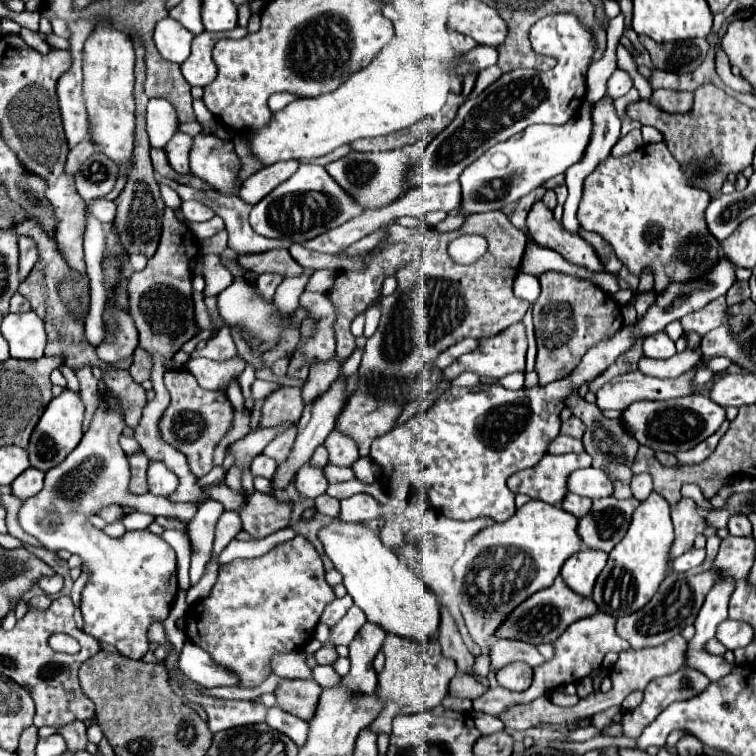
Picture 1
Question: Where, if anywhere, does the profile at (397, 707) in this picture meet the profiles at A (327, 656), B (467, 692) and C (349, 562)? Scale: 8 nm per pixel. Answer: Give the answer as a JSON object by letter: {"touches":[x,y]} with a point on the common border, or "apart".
{"A":"apart","B":{"touches":[449,682]},"C":{"touches":[410,637]}}

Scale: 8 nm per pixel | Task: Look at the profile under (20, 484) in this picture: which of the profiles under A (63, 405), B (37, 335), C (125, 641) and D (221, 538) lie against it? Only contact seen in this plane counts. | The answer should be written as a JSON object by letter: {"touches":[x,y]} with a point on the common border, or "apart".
{"A":{"touches":[38,468]},"B":"apart","C":{"touches":[39,490]},"D":"apart"}

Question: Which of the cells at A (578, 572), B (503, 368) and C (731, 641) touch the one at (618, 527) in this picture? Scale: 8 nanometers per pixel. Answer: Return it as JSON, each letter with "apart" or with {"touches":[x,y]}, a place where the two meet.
{"A":{"touches":[596,549]},"B":"apart","C":"apart"}

